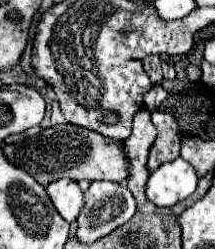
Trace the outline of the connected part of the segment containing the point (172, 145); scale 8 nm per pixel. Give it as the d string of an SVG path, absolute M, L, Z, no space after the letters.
M153 110L151 120L157 128L157 140L149 150L147 168L157 170L161 164L171 162L179 156L179 142L181 136L177 134L177 118L171 112Z

